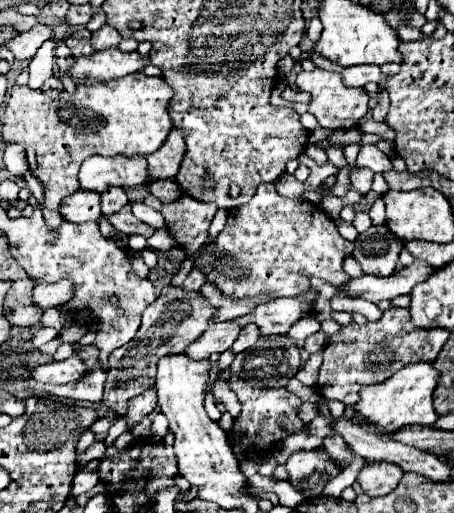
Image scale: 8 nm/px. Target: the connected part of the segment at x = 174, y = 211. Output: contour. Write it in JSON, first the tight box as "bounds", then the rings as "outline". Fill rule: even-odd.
{"bounds":[161,195,217,255],"outline":[[[183,195],[177,201],[163,205],[161,213],[167,221],[169,233],[187,251],[187,255],[191,255],[207,241],[209,225],[217,209],[217,205],[203,205],[201,201]]]}

